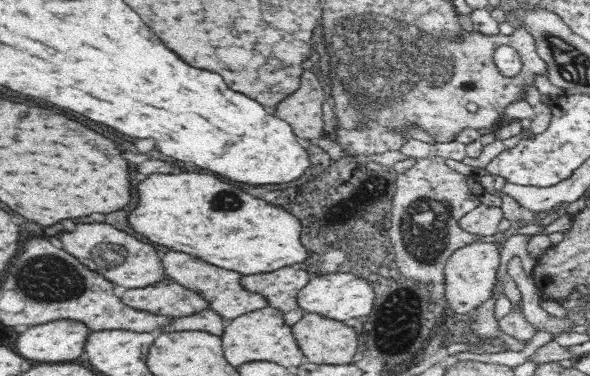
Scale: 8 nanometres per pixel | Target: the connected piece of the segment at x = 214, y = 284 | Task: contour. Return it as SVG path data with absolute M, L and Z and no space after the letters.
M168 251L162 257L162 265L166 269L166 275L172 277L174 281L178 281L180 285L198 291L202 297L206 297L210 301L210 309L214 309L216 313L220 313L224 319L236 319L244 313L262 309L268 305L268 301L262 297L260 293L250 293L242 287L240 283L240 273L234 271L226 271L226 269L218 269L216 265L210 265L206 261L200 261L198 257L190 257L186 253L178 253L178 251Z

